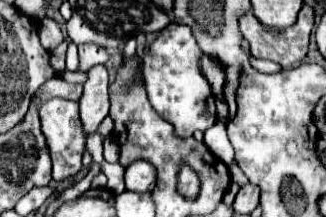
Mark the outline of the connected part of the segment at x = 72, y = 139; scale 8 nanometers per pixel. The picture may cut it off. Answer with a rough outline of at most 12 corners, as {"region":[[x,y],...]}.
{"region":[[78,103],[40,107],[52,157],[52,179],[82,169],[84,135]]}

